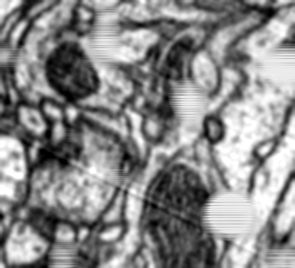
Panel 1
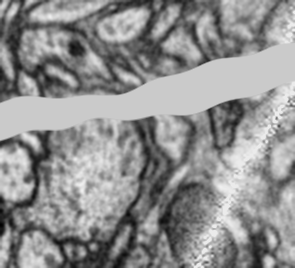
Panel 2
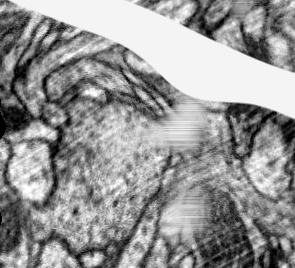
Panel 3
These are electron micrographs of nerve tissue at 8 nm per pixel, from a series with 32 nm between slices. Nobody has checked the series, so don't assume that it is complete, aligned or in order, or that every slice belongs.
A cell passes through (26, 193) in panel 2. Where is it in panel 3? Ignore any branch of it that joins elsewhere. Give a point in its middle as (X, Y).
(30, 172)

